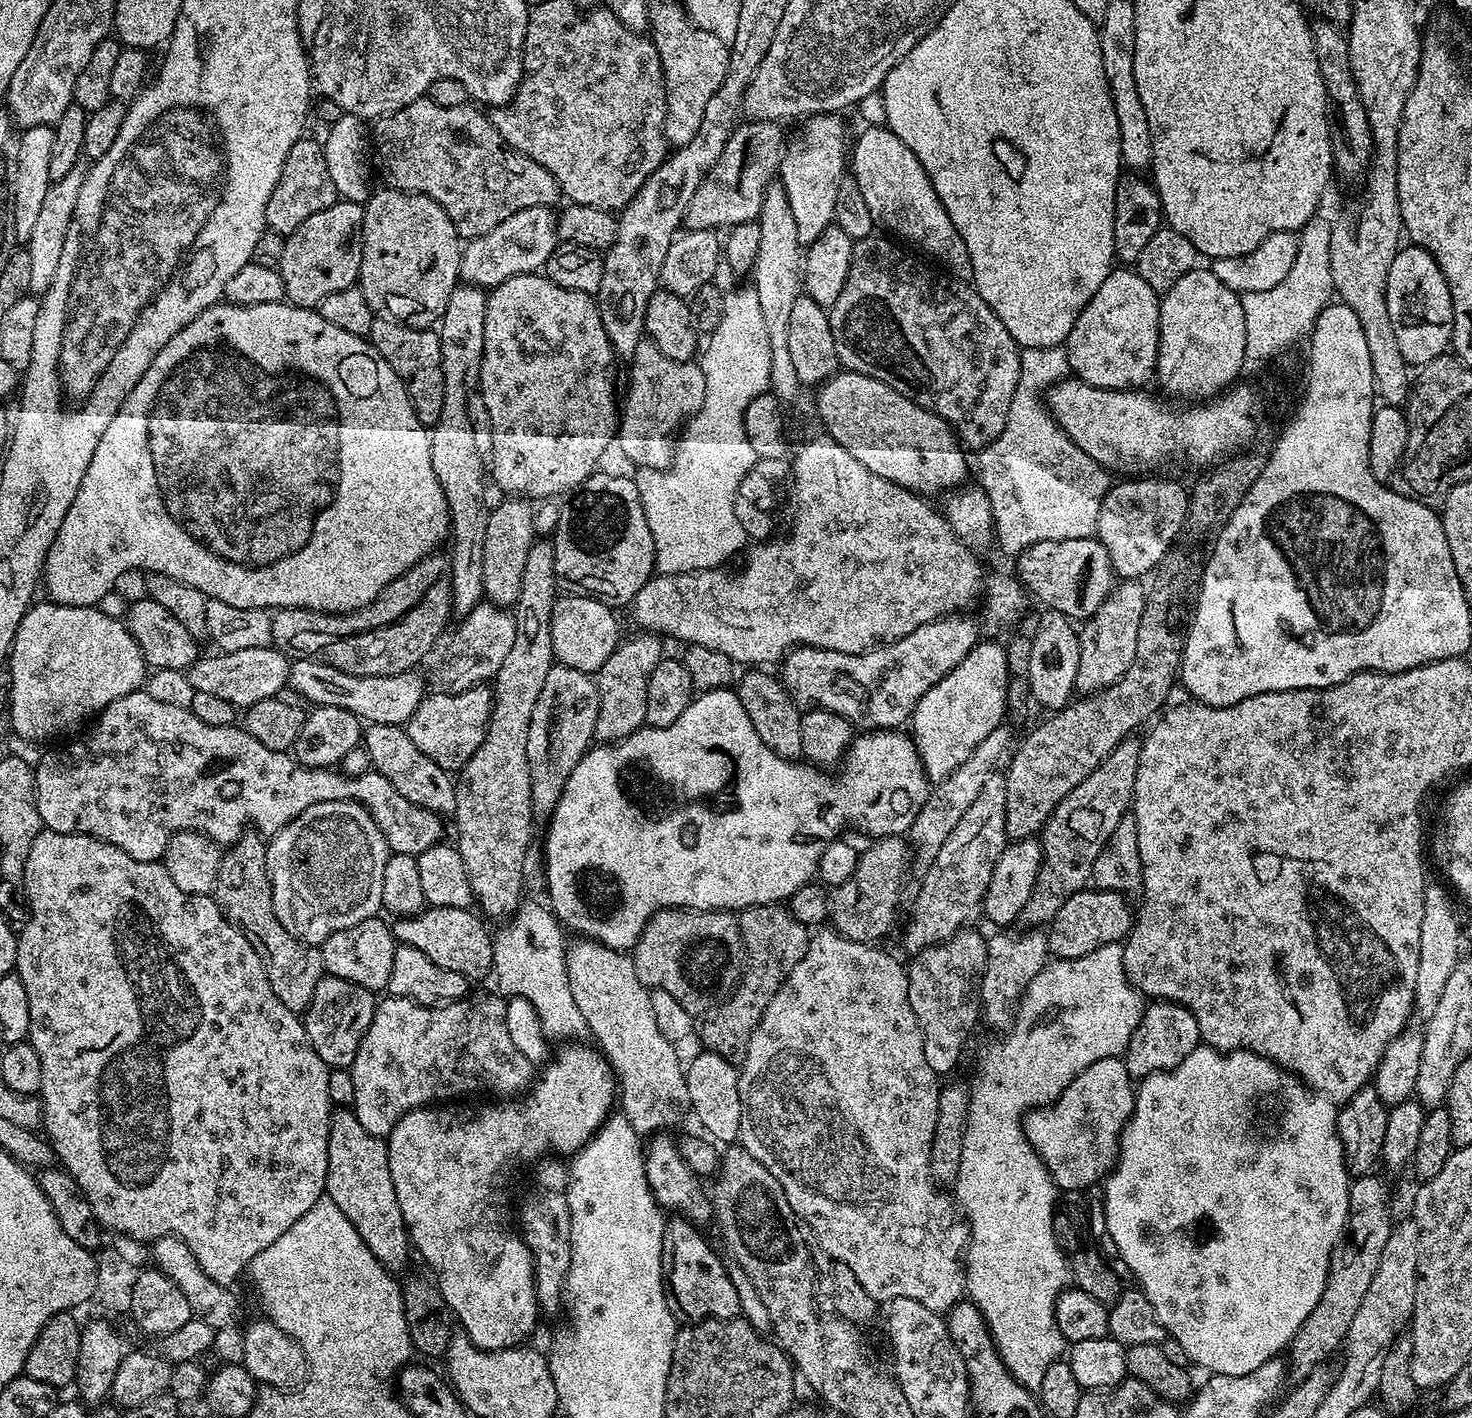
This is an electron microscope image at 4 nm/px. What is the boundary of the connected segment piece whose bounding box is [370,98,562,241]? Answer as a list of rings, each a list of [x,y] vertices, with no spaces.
[[[421,98],[402,106],[402,110],[392,112],[389,116],[379,117],[370,132],[370,144],[374,149],[374,168],[379,179],[381,176],[384,179],[383,183],[389,188],[400,188],[403,192],[417,192],[423,196],[432,196],[434,202],[438,202],[438,206],[442,206],[442,210],[446,210],[446,214],[450,214],[450,222],[454,222],[458,234],[465,241],[473,240],[475,236],[481,236],[482,234],[490,234],[490,230],[494,230],[494,226],[506,222],[506,218],[510,218],[510,214],[514,214],[518,210],[547,208],[555,205],[555,200],[561,199],[562,196],[558,182],[550,174],[550,170],[538,166],[538,162],[534,162],[530,158],[526,158],[521,152],[515,152],[513,148],[509,148],[504,139],[498,134],[498,130],[492,125],[491,119],[485,113],[483,116],[479,112],[479,110],[481,111],[479,107],[476,107],[477,109],[472,107],[476,106],[471,103],[462,106],[438,106],[432,100]]]

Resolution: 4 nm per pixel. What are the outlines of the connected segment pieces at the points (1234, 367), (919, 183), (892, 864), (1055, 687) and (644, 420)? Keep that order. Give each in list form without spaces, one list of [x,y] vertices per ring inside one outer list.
[[[1211,267],[1191,268],[1186,274],[1182,274],[1182,278],[1178,278],[1178,282],[1174,282],[1174,286],[1170,286],[1168,292],[1163,293],[1160,302],[1160,341],[1154,373],[1155,383],[1160,383],[1159,391],[1165,397],[1180,402],[1210,400],[1227,392],[1241,379],[1240,371],[1244,364],[1246,365],[1246,314],[1242,314],[1240,296],[1230,290],[1230,286],[1222,286],[1222,282],[1214,278]]]
[[[868,126],[850,148],[850,172],[856,175],[856,188],[864,199],[864,208],[880,223],[884,232],[904,232],[908,237],[918,238],[924,242],[931,252],[943,257],[943,265],[950,269],[951,275],[962,281],[971,281],[972,263],[966,250],[966,242],[962,242],[962,234],[954,230],[954,222],[950,222],[950,214],[946,214],[946,206],[938,198],[926,170],[922,170],[922,162],[914,158],[914,154],[886,126]]]
[[[886,836],[871,841],[868,849],[860,852],[860,861],[854,874],[839,888],[831,889],[828,897],[828,920],[831,927],[840,935],[854,942],[875,945],[892,928],[896,920],[896,907],[900,904],[900,887],[904,884],[904,867],[910,864],[910,844],[907,839],[898,836]]]
[[[1051,610],[1036,624],[1036,633],[1031,633],[1032,649],[1028,659],[1028,686],[1030,696],[1048,710],[1064,708],[1074,696],[1076,675],[1078,674],[1078,654],[1080,653],[1080,634],[1073,621],[1060,612]]]
[[[647,338],[638,342],[630,364],[632,370],[628,374],[628,397],[625,400],[623,397],[622,411],[618,416],[618,448],[620,444],[625,458],[636,464],[637,469],[668,468],[672,464],[672,455],[676,453],[678,433],[706,398],[706,374],[702,374],[699,363],[692,360],[674,362],[674,358],[666,358],[654,341]]]

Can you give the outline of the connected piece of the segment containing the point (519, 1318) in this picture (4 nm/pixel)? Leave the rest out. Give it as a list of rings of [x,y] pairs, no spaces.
[[[568,1042],[563,1046],[557,1047],[560,1048],[556,1052],[556,1057],[553,1058],[552,1061],[549,1062],[548,1065],[544,1068],[544,1073],[537,1075],[535,1077],[534,1083],[532,1084],[530,1091],[523,1098],[513,1099],[511,1102],[500,1102],[500,1104],[495,1108],[492,1104],[480,1104],[477,1108],[452,1108],[456,1106],[425,1106],[423,1108],[415,1108],[414,1110],[410,1110],[407,1114],[404,1115],[394,1126],[394,1130],[390,1133],[386,1138],[386,1143],[388,1145],[388,1157],[390,1158],[390,1178],[394,1178],[394,1194],[398,1194],[398,1206],[402,1210],[402,1218],[404,1219],[404,1227],[408,1229],[408,1235],[410,1237],[411,1243],[414,1245],[415,1251],[416,1248],[418,1251],[424,1255],[424,1260],[429,1264],[430,1267],[436,1271],[436,1276],[434,1275],[435,1283],[438,1285],[440,1293],[442,1294],[442,1298],[447,1302],[450,1306],[450,1310],[452,1311],[452,1315],[454,1317],[455,1323],[457,1325],[460,1324],[462,1327],[463,1335],[466,1335],[470,1338],[472,1342],[482,1350],[486,1350],[487,1352],[497,1352],[498,1350],[502,1350],[503,1348],[515,1348],[517,1346],[523,1345],[525,1343],[524,1340],[528,1335],[531,1334],[532,1331],[536,1328],[536,1319],[541,1319],[542,1313],[540,1311],[540,1303],[538,1302],[538,1298],[536,1297],[536,1278],[534,1276],[534,1268],[536,1266],[535,1262],[532,1260],[532,1251],[526,1246],[526,1242],[524,1241],[523,1235],[515,1227],[512,1228],[508,1224],[503,1224],[500,1221],[500,1208],[504,1208],[508,1204],[507,1196],[508,1196],[508,1183],[512,1180],[512,1175],[515,1174],[516,1168],[520,1168],[523,1164],[528,1164],[533,1160],[533,1162],[539,1161],[541,1158],[547,1157],[549,1154],[559,1154],[561,1157],[568,1158],[573,1154],[580,1151],[581,1148],[587,1144],[588,1139],[591,1138],[595,1132],[600,1129],[605,1120],[608,1119],[610,1113],[613,1111],[613,1106],[617,1103],[618,1100],[618,1083],[617,1077],[613,1072],[613,1068],[608,1063],[607,1057],[604,1056],[604,1053],[600,1050],[597,1050],[595,1047],[587,1048],[586,1045],[580,1044],[584,1042]]]

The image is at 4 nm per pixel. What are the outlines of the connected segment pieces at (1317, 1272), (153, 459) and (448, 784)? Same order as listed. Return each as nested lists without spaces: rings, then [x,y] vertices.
[[[1207,1046],[1186,1054],[1174,1070],[1151,1072],[1143,1077],[1135,1093],[1136,1105],[1132,1117],[1120,1135],[1120,1158],[1102,1184],[1105,1226],[1122,1261],[1132,1271],[1132,1279],[1139,1291],[1144,1292],[1150,1306],[1154,1306],[1158,1322],[1165,1333],[1177,1340],[1182,1350],[1186,1350],[1189,1361],[1205,1368],[1205,1373],[1217,1376],[1250,1374],[1266,1361],[1277,1359],[1280,1351],[1291,1345],[1306,1318],[1310,1318],[1310,1310],[1318,1306],[1318,1298],[1322,1298],[1322,1290],[1326,1290],[1332,1255],[1346,1236],[1350,1215],[1350,1171],[1336,1129],[1337,1105],[1322,1093],[1313,1092],[1292,1073],[1285,1072],[1264,1056],[1243,1050],[1219,1052]]]
[[[217,302],[211,308],[206,308],[198,318],[194,318],[150,362],[146,374],[130,390],[130,394],[122,402],[118,414],[106,426],[106,434],[102,434],[102,442],[98,442],[98,450],[94,450],[94,458],[90,458],[90,466],[86,470],[86,478],[82,478],[82,486],[78,486],[78,494],[74,494],[74,502],[70,510],[66,510],[66,518],[62,518],[62,526],[54,538],[54,542],[48,551],[48,557],[44,563],[42,573],[43,587],[48,587],[48,592],[53,601],[66,606],[78,606],[79,608],[90,608],[99,605],[100,599],[115,586],[120,580],[123,572],[131,568],[141,568],[141,573],[161,572],[170,574],[170,578],[178,578],[178,582],[186,582],[194,586],[194,590],[202,590],[202,594],[209,601],[221,600],[226,606],[238,606],[239,608],[263,608],[275,610],[278,608],[309,608],[315,612],[356,612],[359,608],[366,607],[378,594],[382,594],[384,588],[390,586],[403,572],[410,570],[416,563],[423,560],[425,556],[435,553],[440,543],[447,541],[450,536],[450,521],[448,519],[448,503],[446,494],[442,494],[442,486],[434,474],[434,462],[430,462],[430,442],[432,441],[429,429],[422,422],[418,422],[418,414],[414,414],[414,406],[394,370],[380,356],[377,356],[375,348],[365,337],[346,334],[346,330],[338,330],[331,322],[326,322],[319,311],[310,308],[298,308],[294,304],[281,302],[279,304],[259,304],[258,306],[246,306],[239,308],[236,304]]]
[[[370,724],[363,729],[362,745],[369,752],[372,768],[407,798],[414,806],[422,806],[431,812],[452,814],[456,811],[456,785],[453,777],[438,762],[434,762],[410,739],[407,727],[398,724]]]

